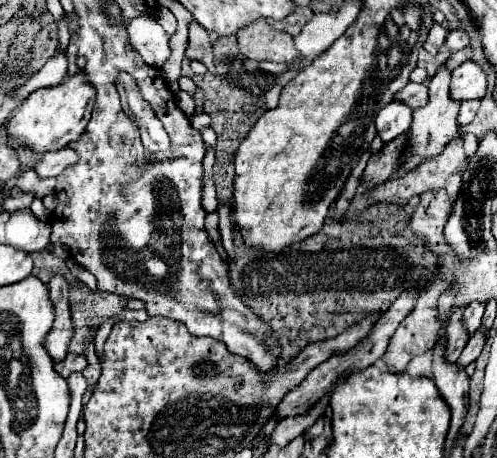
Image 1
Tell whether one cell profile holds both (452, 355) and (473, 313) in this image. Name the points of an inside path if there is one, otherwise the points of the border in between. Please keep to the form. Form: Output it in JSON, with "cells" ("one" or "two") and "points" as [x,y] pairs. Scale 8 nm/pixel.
{"cells":"two","points":[[461,310],[462,318],[465,320],[465,323],[468,324],[470,336]]}

